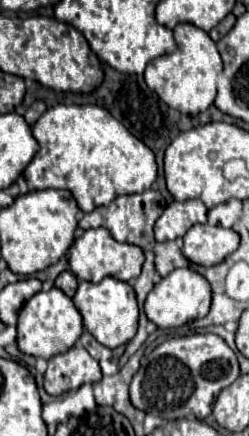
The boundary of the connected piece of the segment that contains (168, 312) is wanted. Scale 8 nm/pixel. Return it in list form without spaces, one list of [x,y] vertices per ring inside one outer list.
[[[177,268],[167,274],[155,288],[149,292],[145,300],[145,314],[147,318],[157,324],[157,328],[175,328],[183,326],[195,318],[207,316],[211,308],[211,284],[191,268]]]

